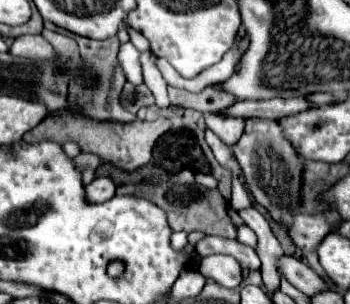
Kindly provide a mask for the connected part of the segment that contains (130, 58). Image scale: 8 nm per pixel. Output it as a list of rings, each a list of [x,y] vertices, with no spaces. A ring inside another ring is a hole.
[[[124,43],[120,47],[118,59],[120,59],[120,65],[126,73],[126,79],[132,83],[142,83],[142,67],[140,67],[138,57],[140,57],[140,51],[132,43]]]

